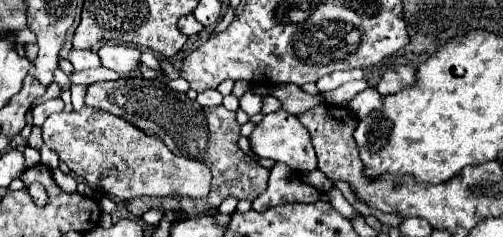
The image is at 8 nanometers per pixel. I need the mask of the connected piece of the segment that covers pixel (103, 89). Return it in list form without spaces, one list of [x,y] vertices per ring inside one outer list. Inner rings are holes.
[[[117,79],[93,83],[87,87],[85,103],[131,121],[147,135],[161,139],[175,155],[201,161],[213,173],[211,193],[207,197],[137,197],[125,205],[135,217],[143,215],[149,209],[183,209],[183,213],[195,217],[199,213],[207,213],[209,209],[217,209],[227,197],[253,201],[255,197],[259,197],[259,193],[263,193],[263,189],[267,189],[269,169],[263,169],[239,149],[237,141],[241,137],[241,125],[235,119],[235,111],[229,111],[223,105],[203,109],[203,105],[199,105],[195,99],[189,99],[185,93],[173,91],[163,81],[151,79]]]

